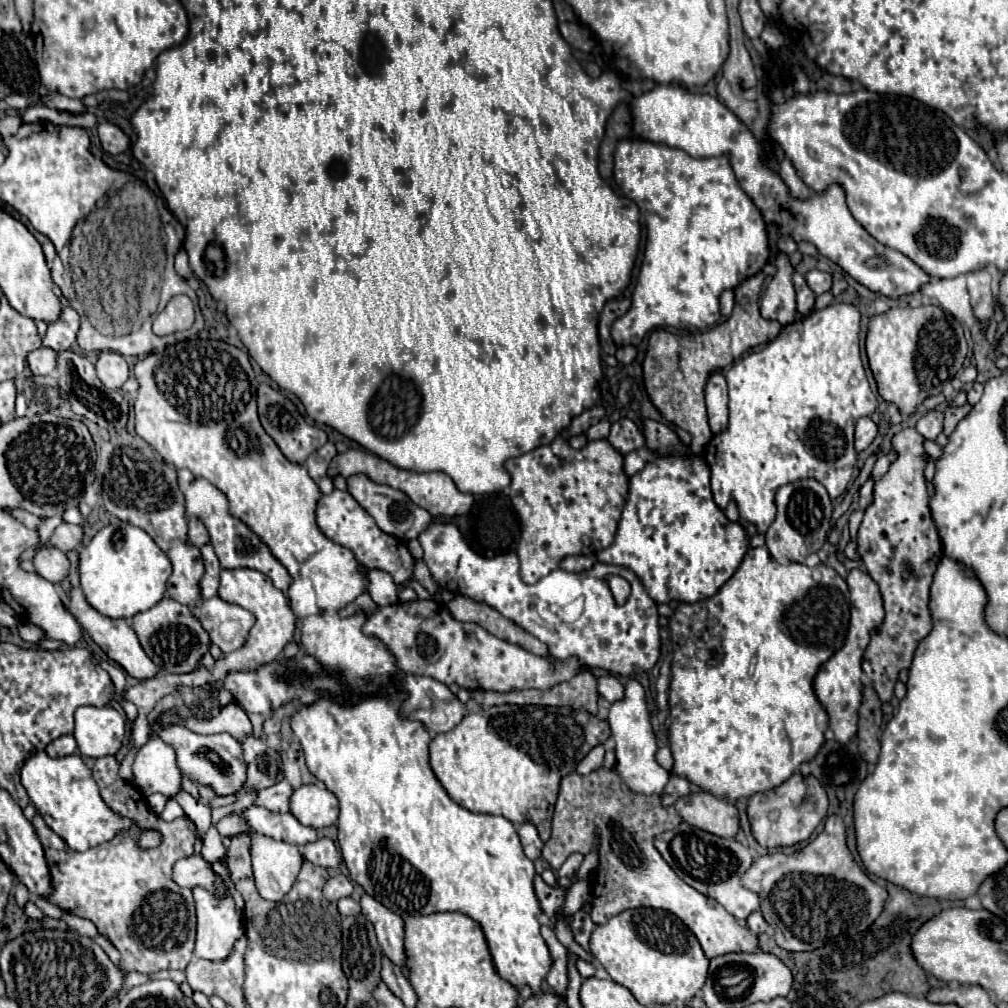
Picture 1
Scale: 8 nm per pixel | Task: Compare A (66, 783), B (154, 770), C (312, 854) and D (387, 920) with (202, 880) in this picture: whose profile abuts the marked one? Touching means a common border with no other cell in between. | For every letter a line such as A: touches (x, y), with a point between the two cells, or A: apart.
A: apart
B: apart
C: apart
D: apart

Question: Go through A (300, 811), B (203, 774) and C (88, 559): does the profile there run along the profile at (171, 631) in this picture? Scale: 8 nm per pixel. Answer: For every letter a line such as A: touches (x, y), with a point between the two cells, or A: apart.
A: apart
B: apart
C: touches (150, 608)

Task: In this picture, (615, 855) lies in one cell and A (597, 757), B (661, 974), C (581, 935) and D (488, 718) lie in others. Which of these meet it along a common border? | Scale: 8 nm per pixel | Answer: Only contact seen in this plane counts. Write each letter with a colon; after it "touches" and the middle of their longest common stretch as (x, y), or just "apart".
A: touches (587, 773)
B: touches (670, 913)
C: touches (592, 919)
D: touches (554, 805)

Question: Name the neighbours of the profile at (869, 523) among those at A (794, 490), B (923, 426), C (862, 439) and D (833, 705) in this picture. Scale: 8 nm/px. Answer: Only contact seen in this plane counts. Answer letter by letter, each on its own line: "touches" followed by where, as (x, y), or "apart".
A: apart
B: touches (918, 432)
C: apart
D: touches (882, 620)

